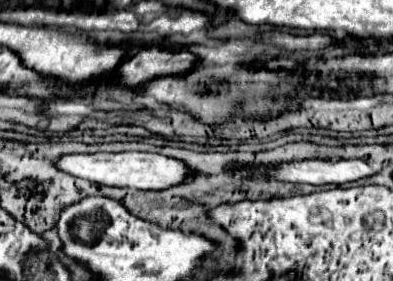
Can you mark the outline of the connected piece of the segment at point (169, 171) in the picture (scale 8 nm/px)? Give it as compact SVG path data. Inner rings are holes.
M119 152L119 154L63 154L55 158L55 168L63 170L65 174L71 174L75 178L83 178L95 184L105 186L125 186L125 188L139 188L139 190L163 190L173 184L181 184L185 176L189 174L189 168L175 160L161 154L149 154L149 152Z

